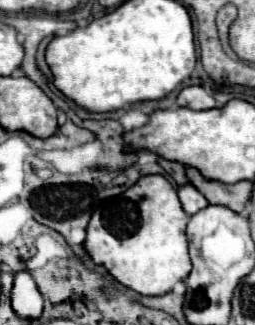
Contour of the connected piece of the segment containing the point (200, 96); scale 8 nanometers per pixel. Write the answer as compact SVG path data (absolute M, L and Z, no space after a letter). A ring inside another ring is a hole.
M187 86L179 92L177 104L191 110L209 110L215 108L215 98L203 86Z

